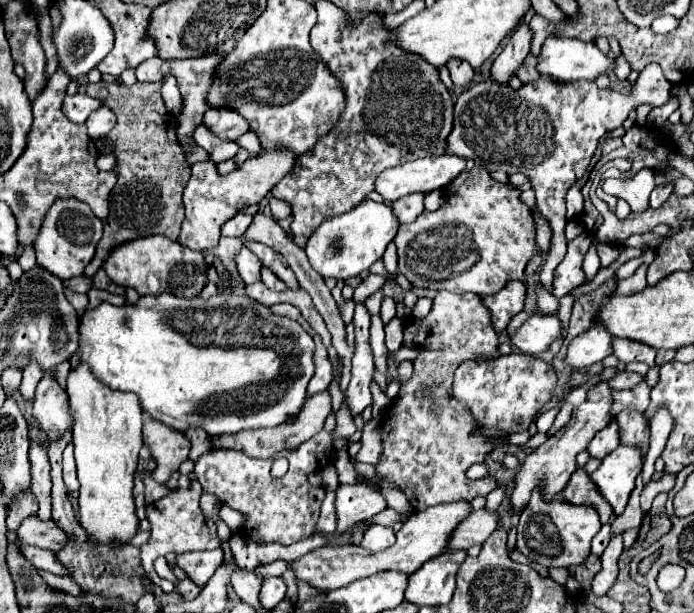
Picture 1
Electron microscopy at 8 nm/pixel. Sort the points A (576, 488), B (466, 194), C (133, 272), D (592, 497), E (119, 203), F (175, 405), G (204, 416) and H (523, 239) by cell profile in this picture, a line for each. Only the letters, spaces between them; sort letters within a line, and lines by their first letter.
A D
B H
C
E
F G

